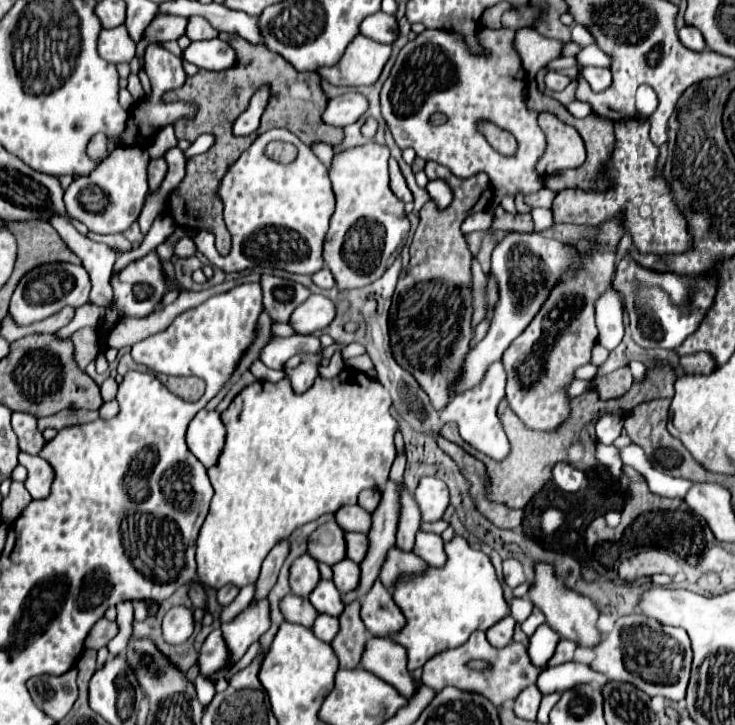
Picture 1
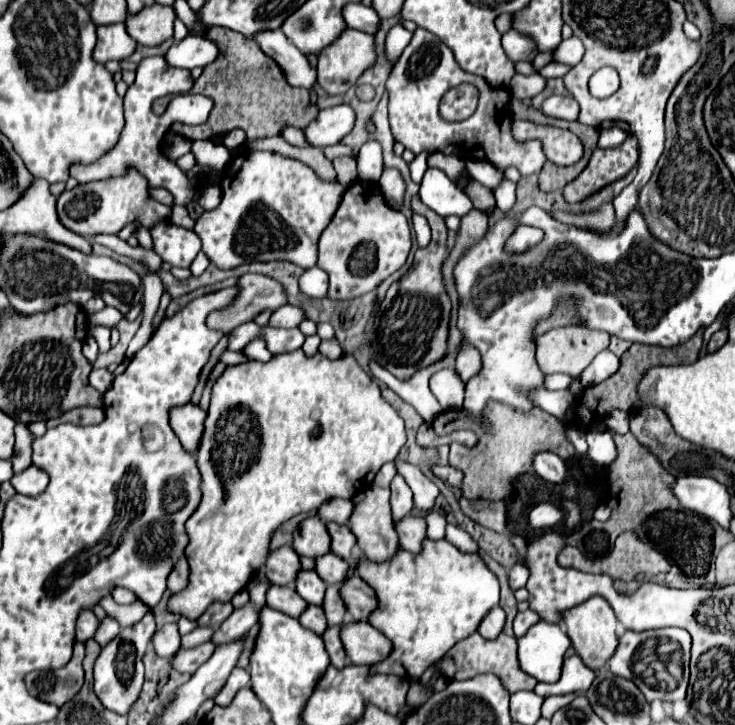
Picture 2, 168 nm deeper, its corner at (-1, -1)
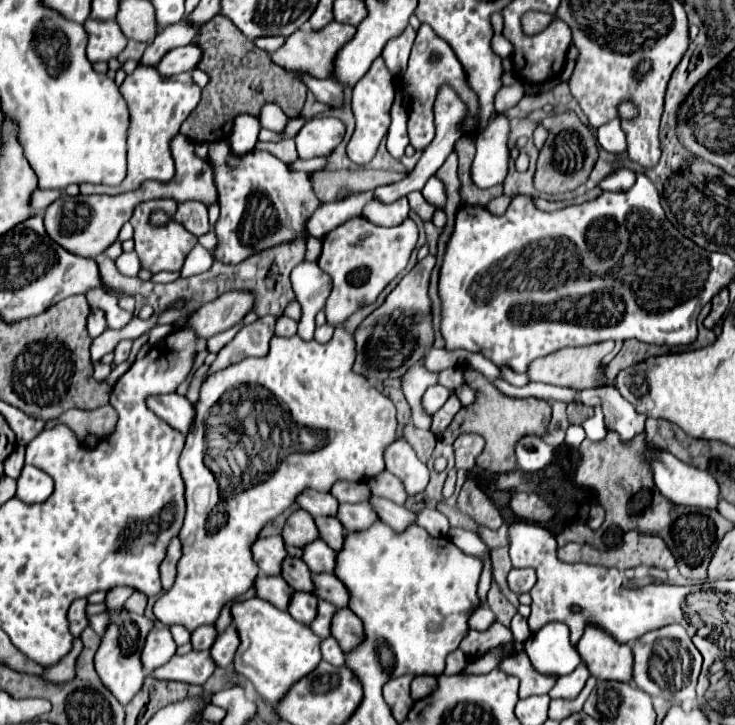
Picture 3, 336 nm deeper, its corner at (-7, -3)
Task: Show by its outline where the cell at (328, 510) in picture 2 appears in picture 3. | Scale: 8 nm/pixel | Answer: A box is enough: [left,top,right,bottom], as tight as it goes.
[296,489,338,517]

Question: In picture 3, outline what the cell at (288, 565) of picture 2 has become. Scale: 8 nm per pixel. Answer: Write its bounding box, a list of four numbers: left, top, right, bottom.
[252,535,286,575]

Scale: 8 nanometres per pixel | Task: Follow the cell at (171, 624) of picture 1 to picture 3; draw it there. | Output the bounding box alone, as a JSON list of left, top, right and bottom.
[140,627,176,673]

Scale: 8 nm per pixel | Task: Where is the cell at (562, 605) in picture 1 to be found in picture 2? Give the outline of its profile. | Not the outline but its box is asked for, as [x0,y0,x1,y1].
[562,597,618,669]

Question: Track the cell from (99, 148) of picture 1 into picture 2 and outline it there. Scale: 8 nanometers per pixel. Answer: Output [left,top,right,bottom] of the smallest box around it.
[70,57,196,205]

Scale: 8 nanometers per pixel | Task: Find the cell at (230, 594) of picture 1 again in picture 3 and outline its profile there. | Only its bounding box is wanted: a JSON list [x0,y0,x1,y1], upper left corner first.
[190,625,216,651]

